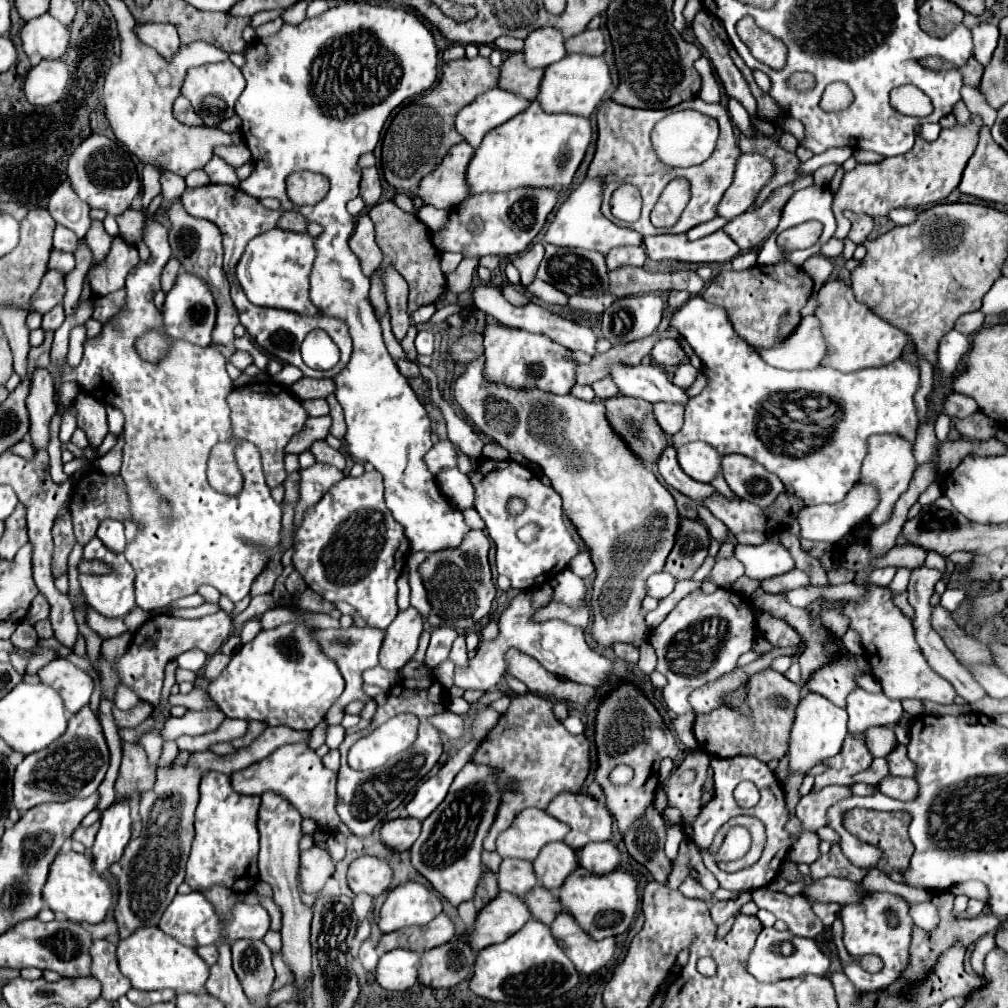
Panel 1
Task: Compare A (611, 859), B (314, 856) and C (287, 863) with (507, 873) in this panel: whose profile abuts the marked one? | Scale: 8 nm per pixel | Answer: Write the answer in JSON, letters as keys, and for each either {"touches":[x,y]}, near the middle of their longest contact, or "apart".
{"A":"apart","B":"apart","C":"apart"}

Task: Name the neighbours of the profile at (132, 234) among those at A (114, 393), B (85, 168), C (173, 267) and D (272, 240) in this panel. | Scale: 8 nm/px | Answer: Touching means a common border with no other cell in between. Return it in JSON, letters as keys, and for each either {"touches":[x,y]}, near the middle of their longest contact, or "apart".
{"A":{"touches":[144,228]},"B":{"touches":[119,215]},"C":"apart","D":"apart"}

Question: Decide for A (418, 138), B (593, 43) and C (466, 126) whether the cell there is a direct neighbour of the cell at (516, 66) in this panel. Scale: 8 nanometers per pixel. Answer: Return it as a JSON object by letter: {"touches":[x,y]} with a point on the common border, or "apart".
{"A":{"touches":[499,76]},"B":"apart","C":{"touches":[515,92]}}

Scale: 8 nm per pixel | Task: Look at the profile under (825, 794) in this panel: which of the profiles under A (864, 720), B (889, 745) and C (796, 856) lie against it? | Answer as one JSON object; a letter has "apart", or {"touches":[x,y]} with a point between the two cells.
{"A":"apart","B":"apart","C":{"touches":[809,831]}}

